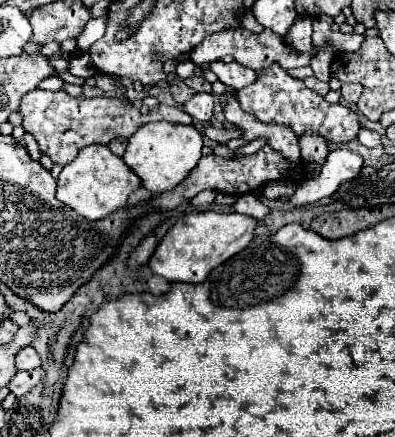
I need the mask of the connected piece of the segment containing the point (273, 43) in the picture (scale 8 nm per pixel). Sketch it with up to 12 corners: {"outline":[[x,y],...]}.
{"outline":[[223,30],[191,52],[203,66],[223,56],[261,70],[279,62],[285,70],[307,66],[297,54],[271,30]]}

